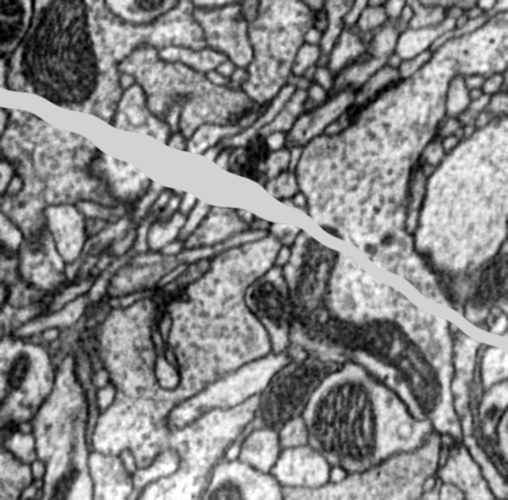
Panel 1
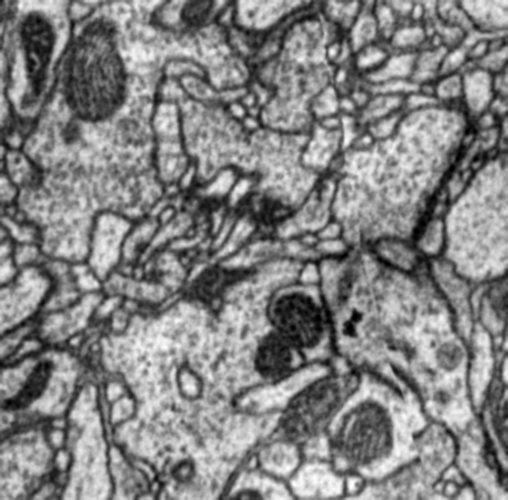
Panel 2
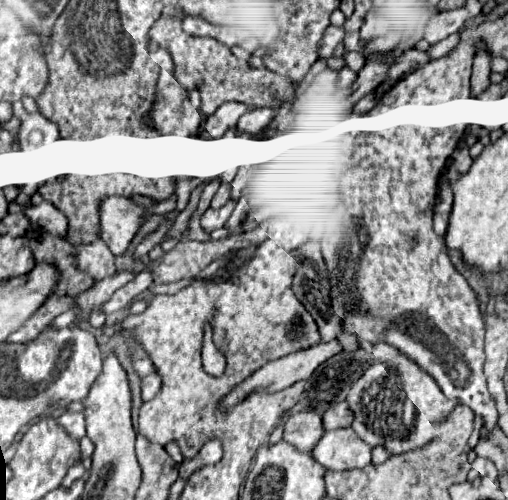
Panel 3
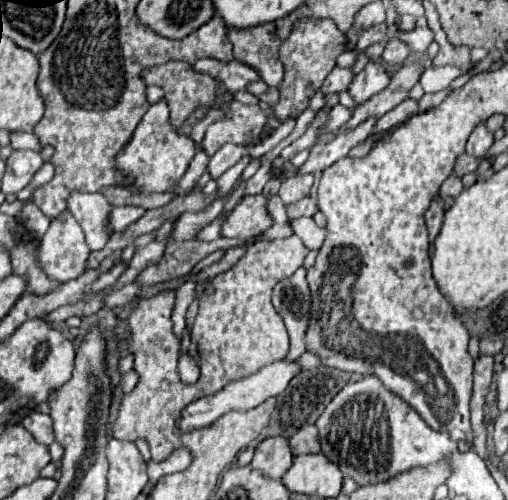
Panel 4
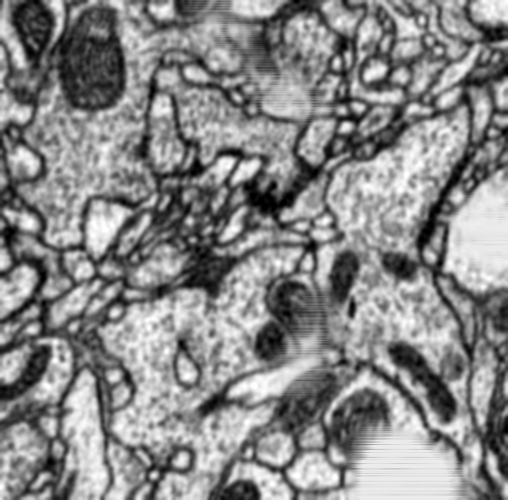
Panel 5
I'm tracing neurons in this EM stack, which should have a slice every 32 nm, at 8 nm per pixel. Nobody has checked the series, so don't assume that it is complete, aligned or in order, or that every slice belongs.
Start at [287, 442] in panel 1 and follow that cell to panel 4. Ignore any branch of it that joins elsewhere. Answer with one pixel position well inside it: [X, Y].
[306, 442]

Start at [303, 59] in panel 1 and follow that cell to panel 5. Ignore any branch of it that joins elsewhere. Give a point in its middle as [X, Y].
[325, 93]

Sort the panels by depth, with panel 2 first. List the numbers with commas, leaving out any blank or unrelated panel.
2, 5, 3, 1, 4

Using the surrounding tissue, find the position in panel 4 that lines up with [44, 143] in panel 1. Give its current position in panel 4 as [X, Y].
[77, 133]

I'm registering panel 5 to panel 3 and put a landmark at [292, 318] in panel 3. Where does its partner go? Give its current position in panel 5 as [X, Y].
[268, 329]

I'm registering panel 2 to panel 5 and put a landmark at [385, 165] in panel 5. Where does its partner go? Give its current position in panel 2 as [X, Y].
[382, 154]

